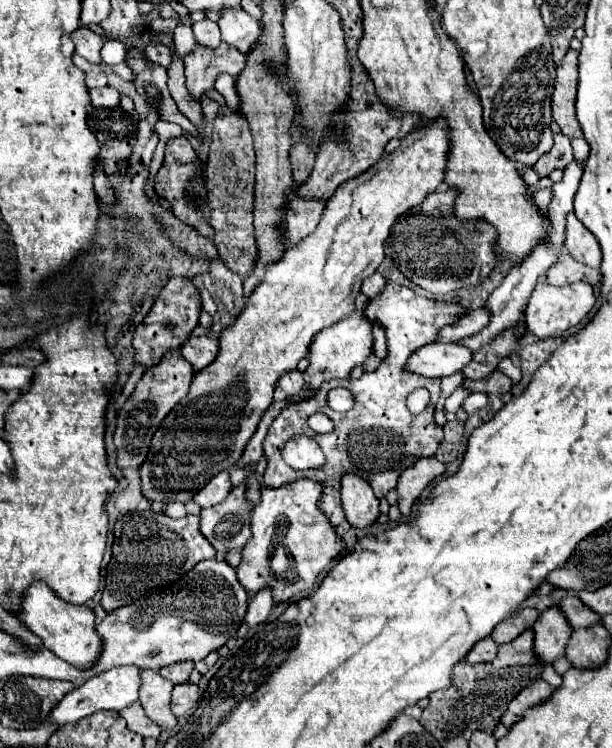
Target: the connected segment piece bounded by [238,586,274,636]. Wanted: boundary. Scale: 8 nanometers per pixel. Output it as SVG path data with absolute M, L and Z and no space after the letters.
M262 588L258 590L252 598L250 598L250 604L248 604L248 612L246 612L246 618L238 630L240 636L244 636L250 628L254 628L256 624L267 620L271 613L272 606L274 606L274 598L272 598L272 588Z

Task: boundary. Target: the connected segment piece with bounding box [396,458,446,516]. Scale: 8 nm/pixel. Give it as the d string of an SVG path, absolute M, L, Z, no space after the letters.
M420 458L420 460L416 460L414 466L406 468L400 474L396 492L398 492L398 508L404 516L410 514L414 500L422 494L426 484L432 482L436 476L444 474L444 470L446 470L446 466L442 462L438 462L436 458Z

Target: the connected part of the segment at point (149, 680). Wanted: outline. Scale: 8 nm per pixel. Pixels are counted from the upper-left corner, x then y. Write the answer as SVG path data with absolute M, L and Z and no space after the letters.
M142 670L140 672L142 684L140 684L140 704L146 710L146 714L164 728L176 726L176 716L170 712L170 692L174 688L172 682L164 680L154 670Z

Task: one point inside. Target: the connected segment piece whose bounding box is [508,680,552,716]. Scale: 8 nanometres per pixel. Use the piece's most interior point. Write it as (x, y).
(537, 691)

